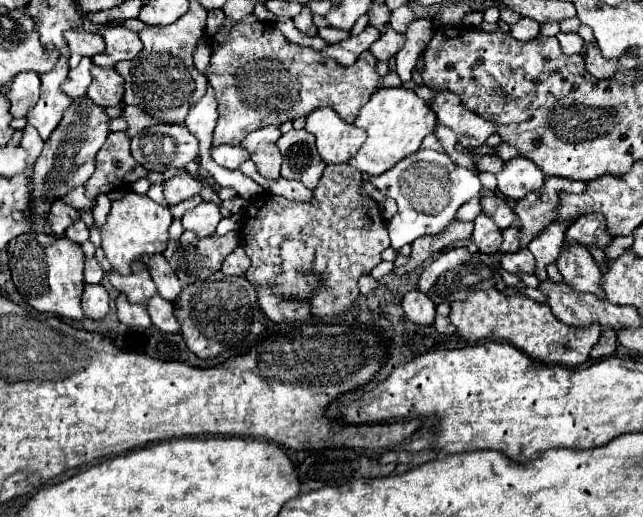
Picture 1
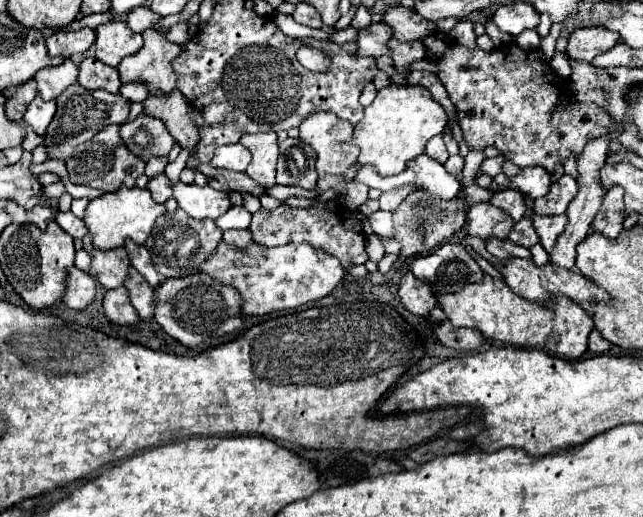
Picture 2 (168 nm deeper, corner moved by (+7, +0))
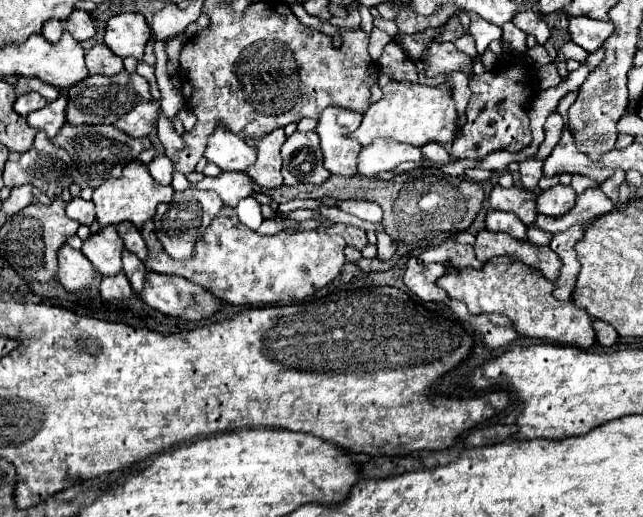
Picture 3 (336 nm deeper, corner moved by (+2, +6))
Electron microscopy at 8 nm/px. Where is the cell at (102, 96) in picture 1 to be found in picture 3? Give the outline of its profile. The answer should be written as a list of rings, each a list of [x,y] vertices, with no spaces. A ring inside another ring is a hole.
[[[105,45],[91,47],[85,55],[85,63],[89,75],[117,75],[123,71],[123,59],[115,57],[113,51]]]

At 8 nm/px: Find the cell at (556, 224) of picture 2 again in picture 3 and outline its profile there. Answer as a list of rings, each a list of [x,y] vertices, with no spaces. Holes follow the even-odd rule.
[[[555,185],[547,191],[543,191],[537,197],[537,213],[545,213],[551,217],[561,217],[575,205],[575,193],[571,187],[565,185]]]

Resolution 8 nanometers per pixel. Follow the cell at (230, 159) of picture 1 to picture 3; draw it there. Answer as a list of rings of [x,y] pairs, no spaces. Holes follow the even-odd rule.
[[[219,127],[209,137],[205,159],[223,171],[247,171],[247,167],[257,159],[257,147],[247,145],[235,133]]]

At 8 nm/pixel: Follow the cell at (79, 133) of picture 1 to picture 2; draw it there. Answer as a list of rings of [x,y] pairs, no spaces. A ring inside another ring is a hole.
[[[78,83],[70,85],[66,93],[62,93],[56,99],[56,103],[58,103],[58,111],[46,131],[44,143],[48,145],[50,157],[60,157],[64,161],[66,157],[70,157],[70,153],[74,153],[76,145],[80,145],[82,141],[90,141],[90,137],[94,137],[98,131],[102,131],[108,125],[122,125],[130,113],[130,103],[120,93],[108,93],[102,89],[88,91],[82,89],[82,85]]]

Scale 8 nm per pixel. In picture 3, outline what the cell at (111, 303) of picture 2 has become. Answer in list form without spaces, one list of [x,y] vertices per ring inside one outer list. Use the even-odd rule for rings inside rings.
[[[117,273],[113,277],[103,277],[99,291],[105,301],[121,301],[121,303],[133,295],[133,289],[123,273]]]

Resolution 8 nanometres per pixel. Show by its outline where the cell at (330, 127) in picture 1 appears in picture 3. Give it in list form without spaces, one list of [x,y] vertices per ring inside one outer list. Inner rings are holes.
[[[327,107],[317,119],[317,135],[321,137],[323,165],[333,175],[353,177],[357,173],[357,157],[361,145],[351,133],[361,125],[361,115],[341,107]]]

